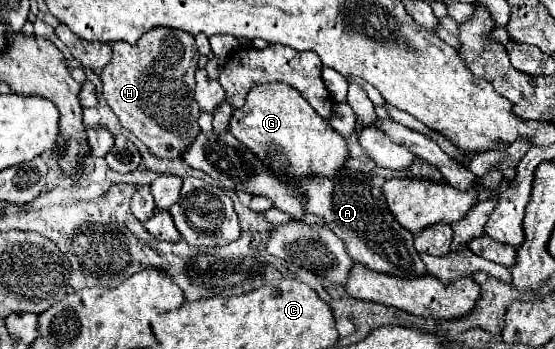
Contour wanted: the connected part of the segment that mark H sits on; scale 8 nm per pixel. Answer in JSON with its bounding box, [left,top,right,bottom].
[99,28,199,158]

